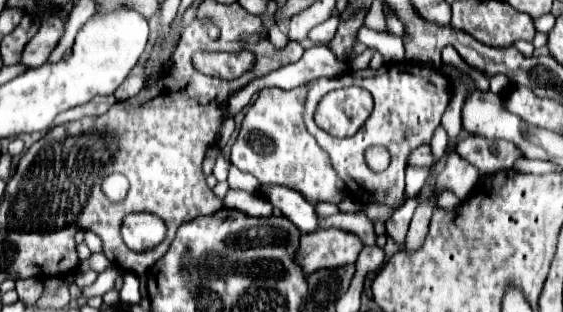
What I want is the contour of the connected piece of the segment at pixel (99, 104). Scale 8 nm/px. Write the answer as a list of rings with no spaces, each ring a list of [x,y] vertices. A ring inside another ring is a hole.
[[[96,96],[90,104],[84,104],[84,106],[78,106],[78,108],[72,108],[70,112],[64,112],[60,116],[56,116],[54,124],[64,124],[64,122],[72,122],[72,120],[80,120],[84,116],[100,116],[102,112],[108,112],[118,100],[114,96]]]

